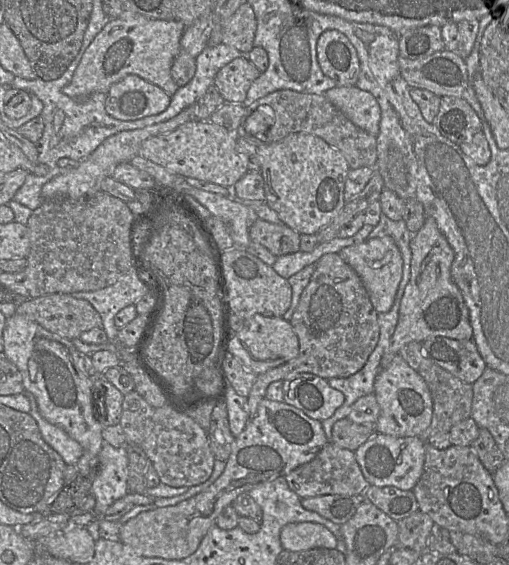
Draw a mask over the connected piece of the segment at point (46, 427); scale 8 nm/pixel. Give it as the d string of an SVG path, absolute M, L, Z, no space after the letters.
M25 390L23 393L30 402L29 414L36 421L43 440L62 457L66 465L77 464L83 454L81 445L63 429L49 423L41 416L33 394Z

